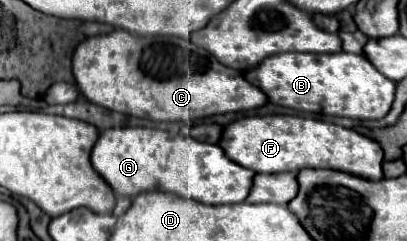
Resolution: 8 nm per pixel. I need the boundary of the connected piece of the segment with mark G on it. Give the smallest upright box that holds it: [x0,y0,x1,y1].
[92,127,254,205]

